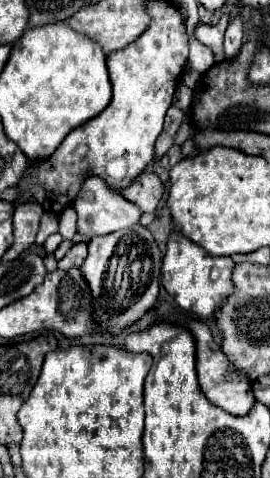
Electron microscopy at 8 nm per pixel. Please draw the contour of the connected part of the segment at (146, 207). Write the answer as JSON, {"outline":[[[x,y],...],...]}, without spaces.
{"outline":[[[145,171],[139,179],[135,179],[135,183],[131,183],[131,187],[123,189],[121,195],[141,207],[141,211],[153,213],[163,197],[163,183],[153,171]]]}

